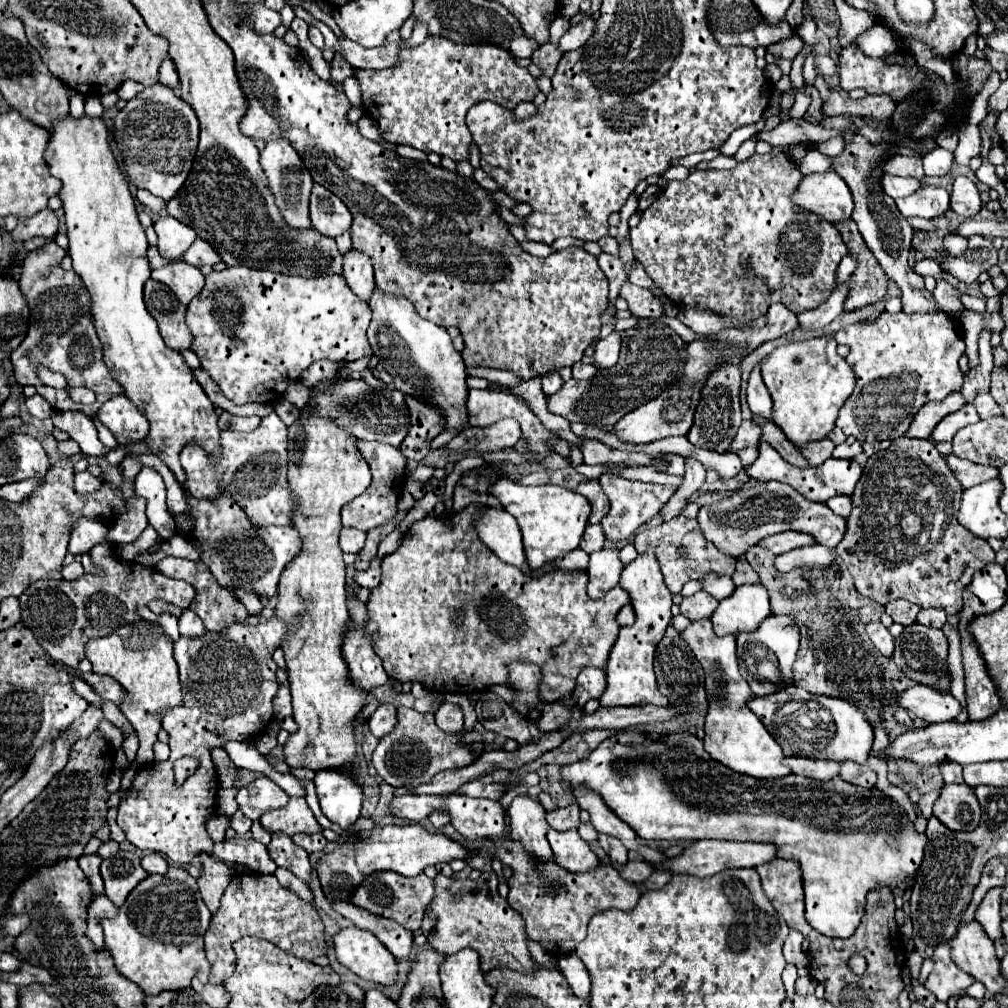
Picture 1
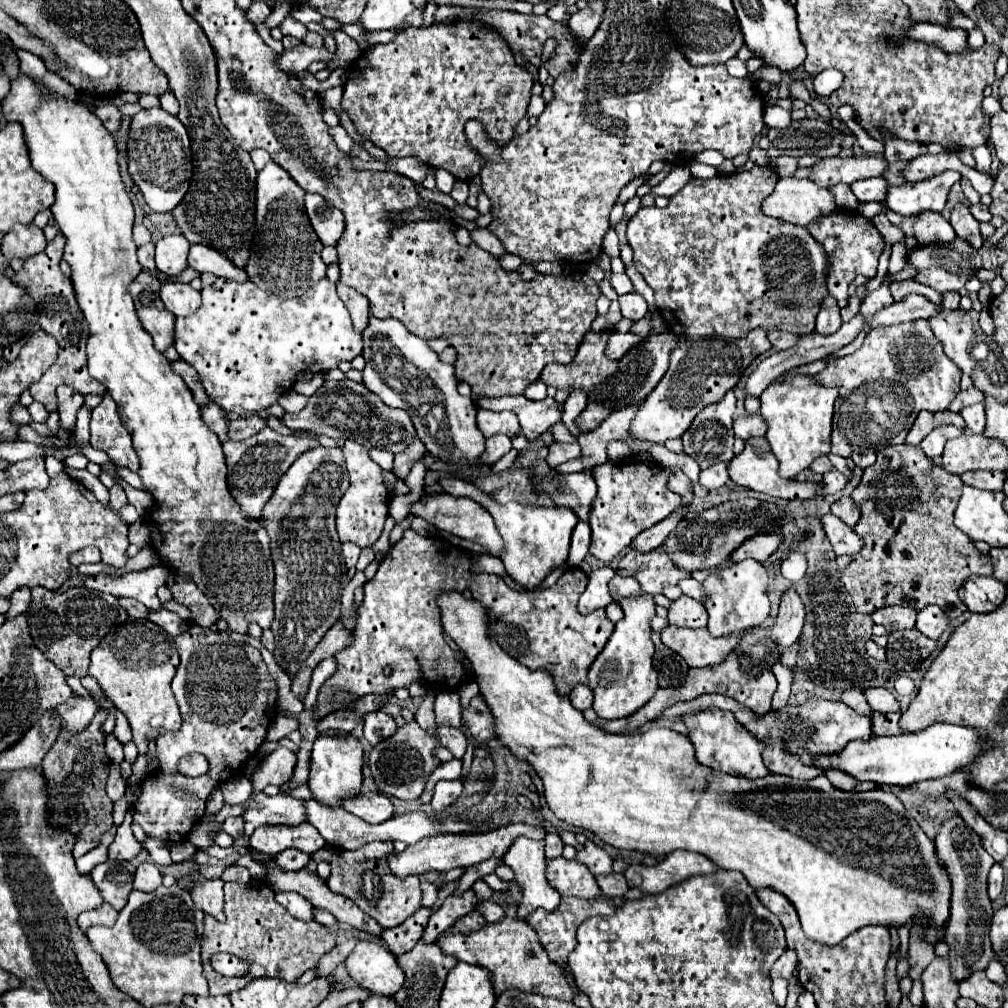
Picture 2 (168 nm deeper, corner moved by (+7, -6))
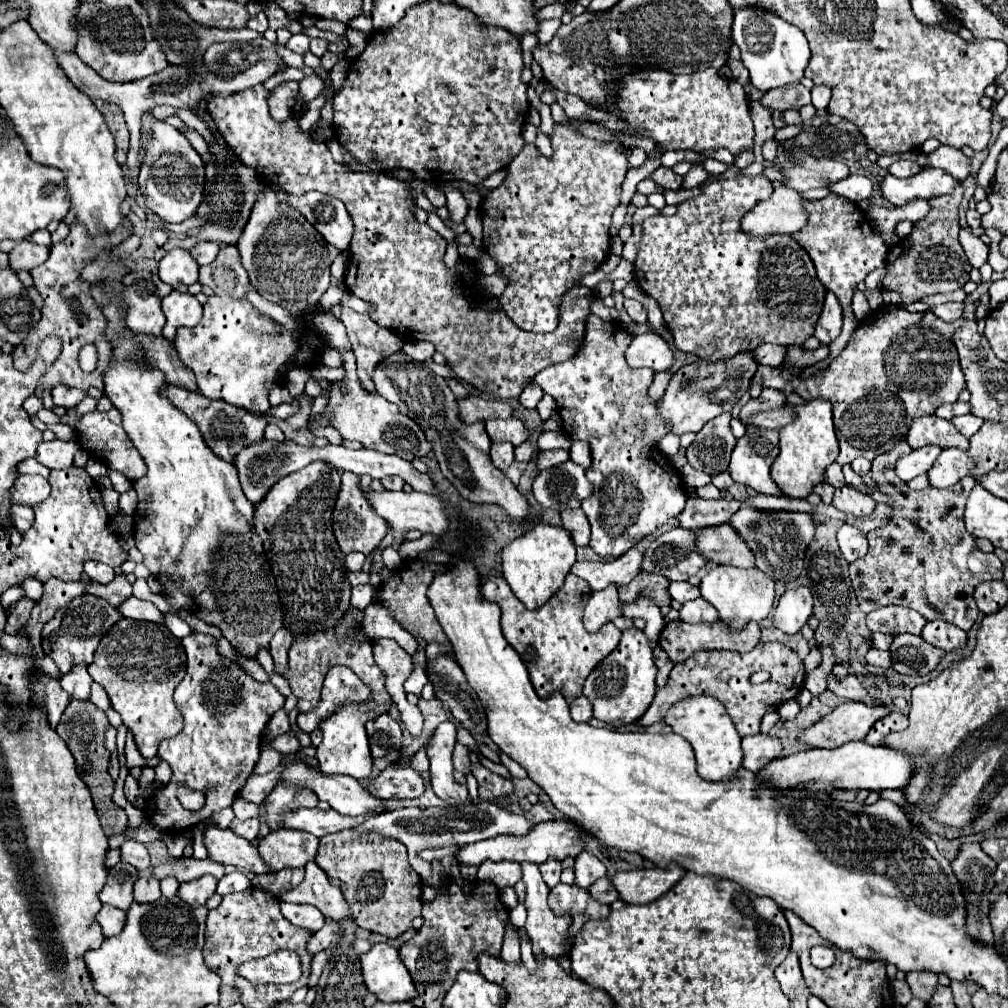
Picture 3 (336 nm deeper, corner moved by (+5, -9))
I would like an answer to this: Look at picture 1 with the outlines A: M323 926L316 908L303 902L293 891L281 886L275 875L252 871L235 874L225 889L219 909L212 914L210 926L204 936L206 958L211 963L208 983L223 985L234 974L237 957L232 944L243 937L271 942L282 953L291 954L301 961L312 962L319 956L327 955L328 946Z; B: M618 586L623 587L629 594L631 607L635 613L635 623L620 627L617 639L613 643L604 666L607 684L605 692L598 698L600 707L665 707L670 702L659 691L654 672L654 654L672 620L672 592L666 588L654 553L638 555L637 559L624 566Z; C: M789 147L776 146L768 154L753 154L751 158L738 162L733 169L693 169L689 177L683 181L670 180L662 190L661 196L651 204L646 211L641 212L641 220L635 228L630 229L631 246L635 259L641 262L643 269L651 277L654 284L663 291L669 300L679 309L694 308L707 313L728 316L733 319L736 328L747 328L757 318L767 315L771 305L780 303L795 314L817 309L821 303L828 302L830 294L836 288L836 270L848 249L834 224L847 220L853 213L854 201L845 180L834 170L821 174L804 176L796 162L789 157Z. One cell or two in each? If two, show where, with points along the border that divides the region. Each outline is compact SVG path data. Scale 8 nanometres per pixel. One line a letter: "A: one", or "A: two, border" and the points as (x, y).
A: one
B: one
C: two, border (803, 175), (791, 192), (790, 199), (799, 207), (815, 213), (833, 224)

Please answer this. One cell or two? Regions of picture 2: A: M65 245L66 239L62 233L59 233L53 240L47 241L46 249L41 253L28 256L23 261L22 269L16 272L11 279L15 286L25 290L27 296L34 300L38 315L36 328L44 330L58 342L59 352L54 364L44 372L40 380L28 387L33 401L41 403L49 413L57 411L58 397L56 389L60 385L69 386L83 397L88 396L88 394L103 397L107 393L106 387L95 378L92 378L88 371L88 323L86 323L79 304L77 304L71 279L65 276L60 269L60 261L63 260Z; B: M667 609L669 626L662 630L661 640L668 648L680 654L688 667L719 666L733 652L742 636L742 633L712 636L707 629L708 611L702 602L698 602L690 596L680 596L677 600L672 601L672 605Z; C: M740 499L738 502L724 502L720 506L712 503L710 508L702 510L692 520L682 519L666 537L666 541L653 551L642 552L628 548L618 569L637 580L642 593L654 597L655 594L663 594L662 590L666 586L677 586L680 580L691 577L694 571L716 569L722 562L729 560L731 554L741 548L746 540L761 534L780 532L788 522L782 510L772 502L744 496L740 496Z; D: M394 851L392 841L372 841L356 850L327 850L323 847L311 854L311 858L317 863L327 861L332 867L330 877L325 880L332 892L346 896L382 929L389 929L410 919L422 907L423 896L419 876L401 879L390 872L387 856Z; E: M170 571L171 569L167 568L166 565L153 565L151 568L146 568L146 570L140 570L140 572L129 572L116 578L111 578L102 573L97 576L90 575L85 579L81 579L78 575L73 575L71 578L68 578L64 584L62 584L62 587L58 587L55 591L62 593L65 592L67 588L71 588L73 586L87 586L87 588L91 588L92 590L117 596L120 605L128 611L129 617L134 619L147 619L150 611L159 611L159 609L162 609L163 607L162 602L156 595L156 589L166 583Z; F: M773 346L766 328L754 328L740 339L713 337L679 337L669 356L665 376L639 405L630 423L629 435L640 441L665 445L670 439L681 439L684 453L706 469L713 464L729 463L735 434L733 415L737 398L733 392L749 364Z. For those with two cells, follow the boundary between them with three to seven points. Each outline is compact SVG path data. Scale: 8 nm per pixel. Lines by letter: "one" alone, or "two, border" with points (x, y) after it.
A: one
B: two, border (669, 625), (688, 627), (706, 628)
C: two, border (664, 543), (670, 558), (678, 566), (684, 567), (691, 573)
D: one
E: two, border (119, 599), (122, 597), (137, 599), (150, 610)
F: two, border (732, 389), (720, 399), (708, 403), (693, 418), (681, 438)

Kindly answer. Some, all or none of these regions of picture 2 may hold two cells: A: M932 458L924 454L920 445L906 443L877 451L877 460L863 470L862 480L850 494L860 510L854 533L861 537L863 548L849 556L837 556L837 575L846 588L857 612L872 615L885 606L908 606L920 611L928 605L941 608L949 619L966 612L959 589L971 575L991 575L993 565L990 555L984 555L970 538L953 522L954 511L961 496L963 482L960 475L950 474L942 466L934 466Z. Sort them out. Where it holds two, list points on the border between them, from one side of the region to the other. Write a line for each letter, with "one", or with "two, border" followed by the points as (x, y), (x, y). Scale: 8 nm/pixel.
A: one

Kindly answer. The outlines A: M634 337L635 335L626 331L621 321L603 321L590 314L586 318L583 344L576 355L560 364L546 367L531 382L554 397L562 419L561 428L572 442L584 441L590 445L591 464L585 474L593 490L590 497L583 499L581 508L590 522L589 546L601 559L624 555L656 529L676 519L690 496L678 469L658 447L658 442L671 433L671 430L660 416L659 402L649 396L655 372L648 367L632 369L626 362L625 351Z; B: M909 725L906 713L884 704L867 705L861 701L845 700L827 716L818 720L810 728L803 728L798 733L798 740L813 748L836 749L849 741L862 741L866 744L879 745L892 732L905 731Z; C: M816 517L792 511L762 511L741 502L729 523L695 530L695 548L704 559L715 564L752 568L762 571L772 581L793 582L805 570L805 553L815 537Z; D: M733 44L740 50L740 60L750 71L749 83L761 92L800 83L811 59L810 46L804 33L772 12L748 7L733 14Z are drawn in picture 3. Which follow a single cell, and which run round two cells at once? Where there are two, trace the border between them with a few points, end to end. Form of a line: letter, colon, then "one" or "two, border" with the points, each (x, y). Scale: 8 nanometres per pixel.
A: one
B: two, border (892, 708), (867, 732), (863, 737), (864, 739)
C: two, border (728, 524), (749, 548), (755, 565)
D: one

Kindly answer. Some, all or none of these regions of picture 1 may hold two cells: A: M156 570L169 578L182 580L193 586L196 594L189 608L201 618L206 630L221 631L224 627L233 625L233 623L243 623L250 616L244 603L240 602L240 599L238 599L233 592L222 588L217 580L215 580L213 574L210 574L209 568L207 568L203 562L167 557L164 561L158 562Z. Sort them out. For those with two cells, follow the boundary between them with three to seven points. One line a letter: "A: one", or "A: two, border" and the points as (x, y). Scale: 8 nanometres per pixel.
A: one

